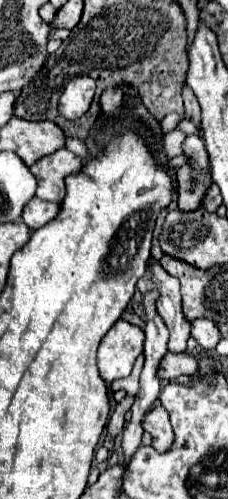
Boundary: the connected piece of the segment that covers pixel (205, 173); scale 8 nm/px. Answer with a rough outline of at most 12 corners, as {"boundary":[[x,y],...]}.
{"boundary":[[202,136],[182,144],[188,164],[176,170],[178,210],[202,210],[212,184]]}

